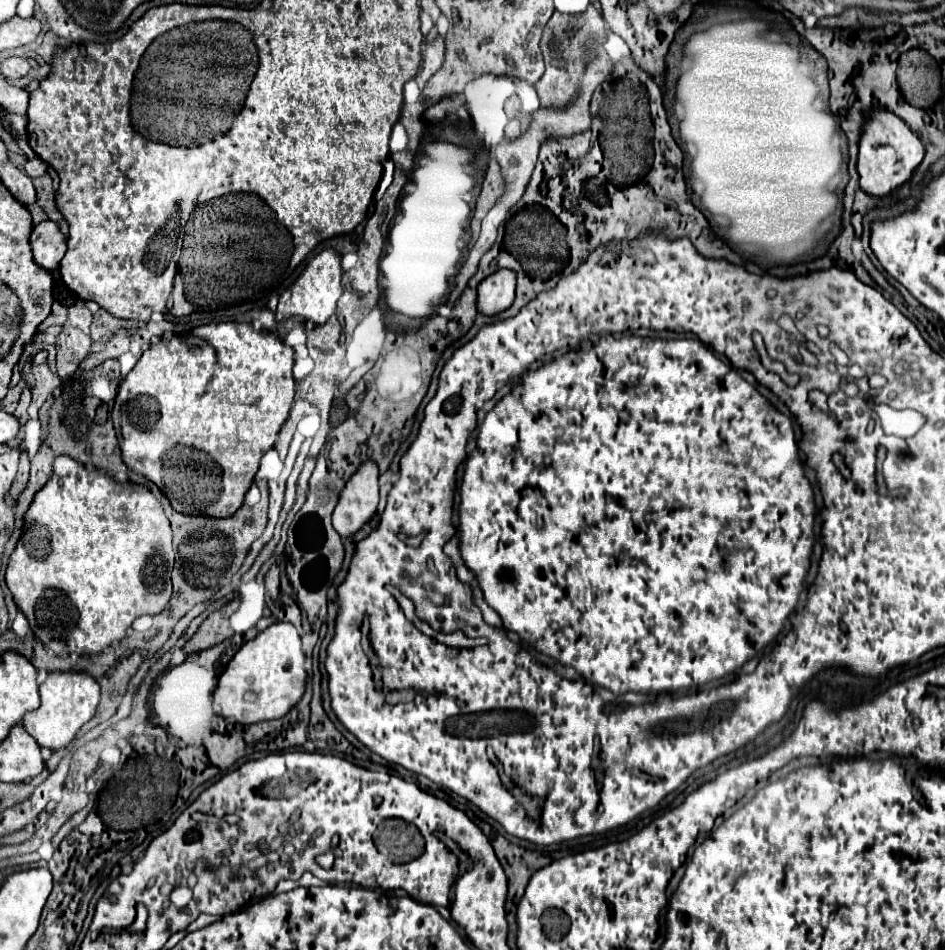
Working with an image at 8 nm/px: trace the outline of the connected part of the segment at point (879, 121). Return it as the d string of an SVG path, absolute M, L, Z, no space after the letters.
M875 112L867 118L867 126L863 128L863 136L859 142L859 162L857 172L861 176L859 188L869 196L891 196L897 188L901 188L921 164L925 156L925 148L921 140L911 132L911 128L893 114Z

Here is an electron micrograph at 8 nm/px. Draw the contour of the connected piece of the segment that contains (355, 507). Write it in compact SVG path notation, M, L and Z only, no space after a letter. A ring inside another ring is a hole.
M365 462L351 476L333 512L333 528L341 538L349 538L375 514L379 502L379 470L375 462Z

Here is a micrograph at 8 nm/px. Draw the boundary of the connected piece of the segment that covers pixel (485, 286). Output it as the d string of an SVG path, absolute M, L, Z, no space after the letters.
M499 270L477 286L477 310L483 316L505 312L515 300L515 272Z

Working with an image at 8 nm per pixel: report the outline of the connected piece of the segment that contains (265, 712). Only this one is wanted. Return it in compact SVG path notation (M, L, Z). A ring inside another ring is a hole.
M275 622L267 630L259 632L253 640L245 642L229 660L215 688L213 708L221 718L235 720L239 724L277 720L301 702L305 682L307 670L301 636L289 622Z

